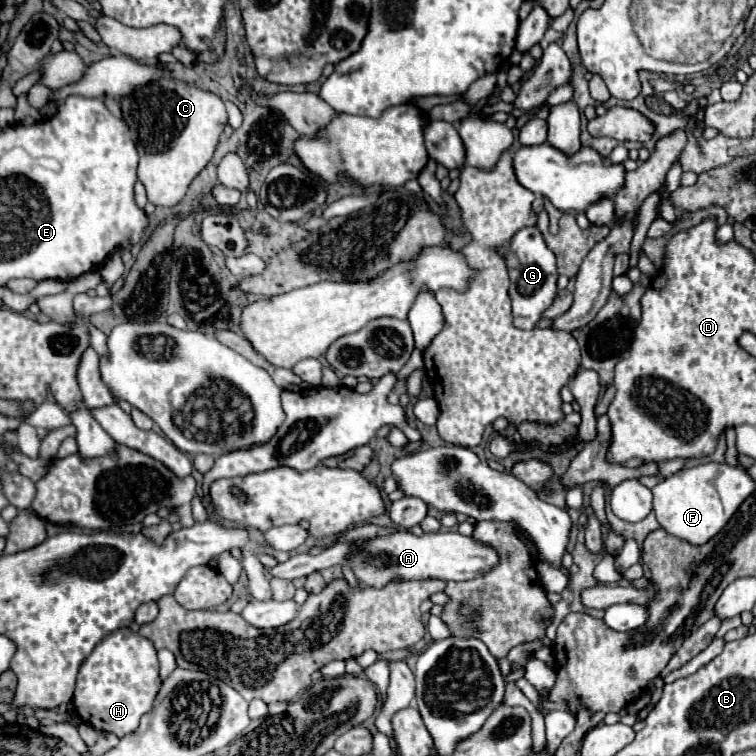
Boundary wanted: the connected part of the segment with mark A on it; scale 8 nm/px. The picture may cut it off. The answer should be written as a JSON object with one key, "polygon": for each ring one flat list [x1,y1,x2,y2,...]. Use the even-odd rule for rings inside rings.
{"polygon":[[437,531,415,537,411,533,393,533,387,537,375,537,359,541,361,551,349,559,357,579,369,587,383,587,389,581,409,579,445,579,467,581,489,573,499,563,499,553,475,537,461,535,457,531]]}

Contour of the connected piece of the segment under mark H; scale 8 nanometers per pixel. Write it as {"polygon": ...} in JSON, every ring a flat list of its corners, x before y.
{"polygon":[[129,627,117,629,109,633,95,649,93,653,81,663,81,669,77,673,77,687,75,687,75,713,95,729,115,733,117,737,123,737,127,733,133,733,139,727,139,719,153,707,153,699,161,687,159,677,159,663,157,663,157,651,153,643,139,633,131,631]]}

